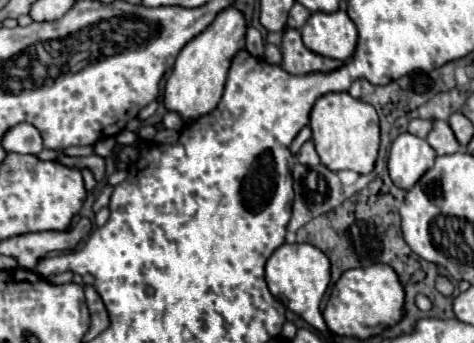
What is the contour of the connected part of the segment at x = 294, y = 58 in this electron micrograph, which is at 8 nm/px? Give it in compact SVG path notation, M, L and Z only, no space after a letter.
M286 28L282 40L282 68L288 74L312 74L312 72L334 72L344 66L340 60L332 60L320 54L310 52L300 38L300 32L294 28Z

